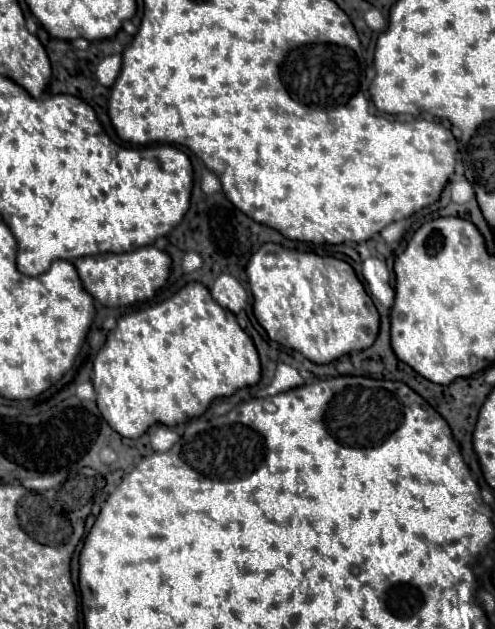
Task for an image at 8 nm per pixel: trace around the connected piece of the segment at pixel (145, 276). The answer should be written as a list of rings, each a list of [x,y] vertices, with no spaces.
[[[154,245],[140,247],[130,253],[102,253],[92,257],[80,257],[74,261],[84,289],[106,307],[126,307],[138,301],[150,299],[168,279],[172,259],[166,251],[156,249]]]

